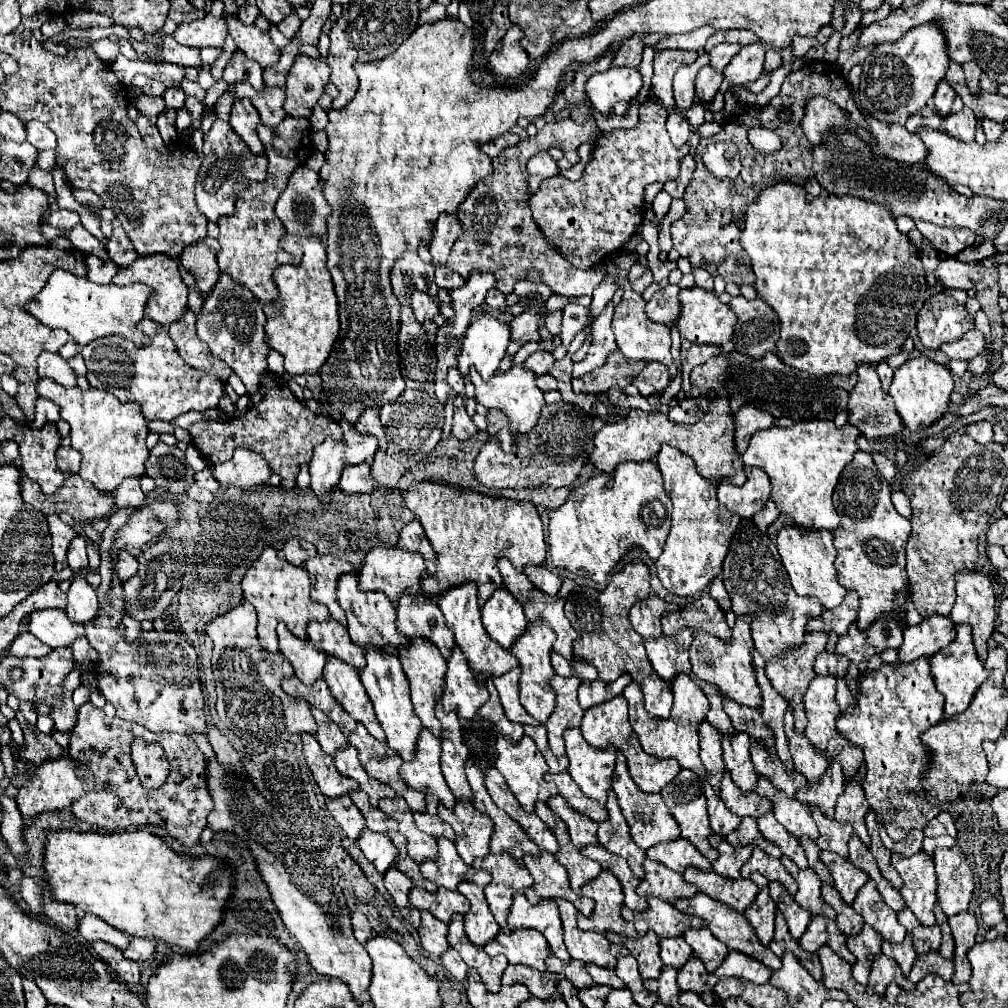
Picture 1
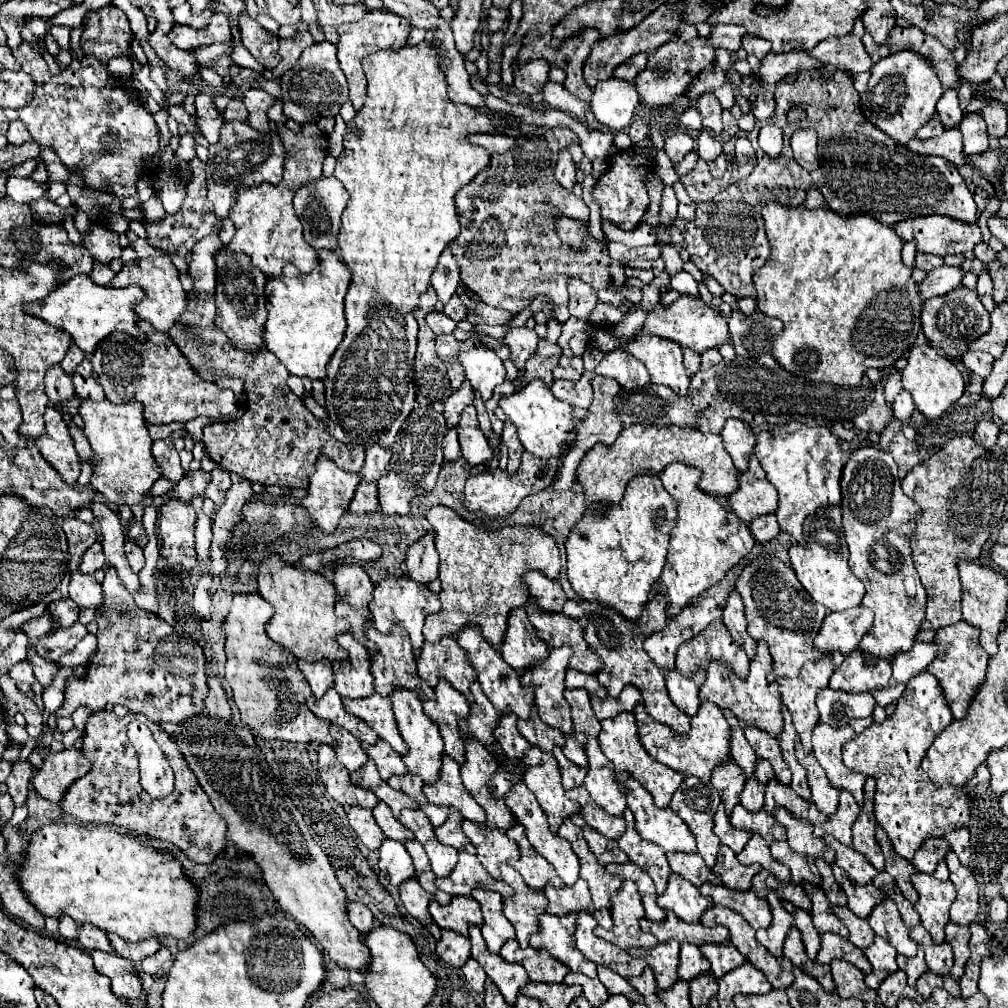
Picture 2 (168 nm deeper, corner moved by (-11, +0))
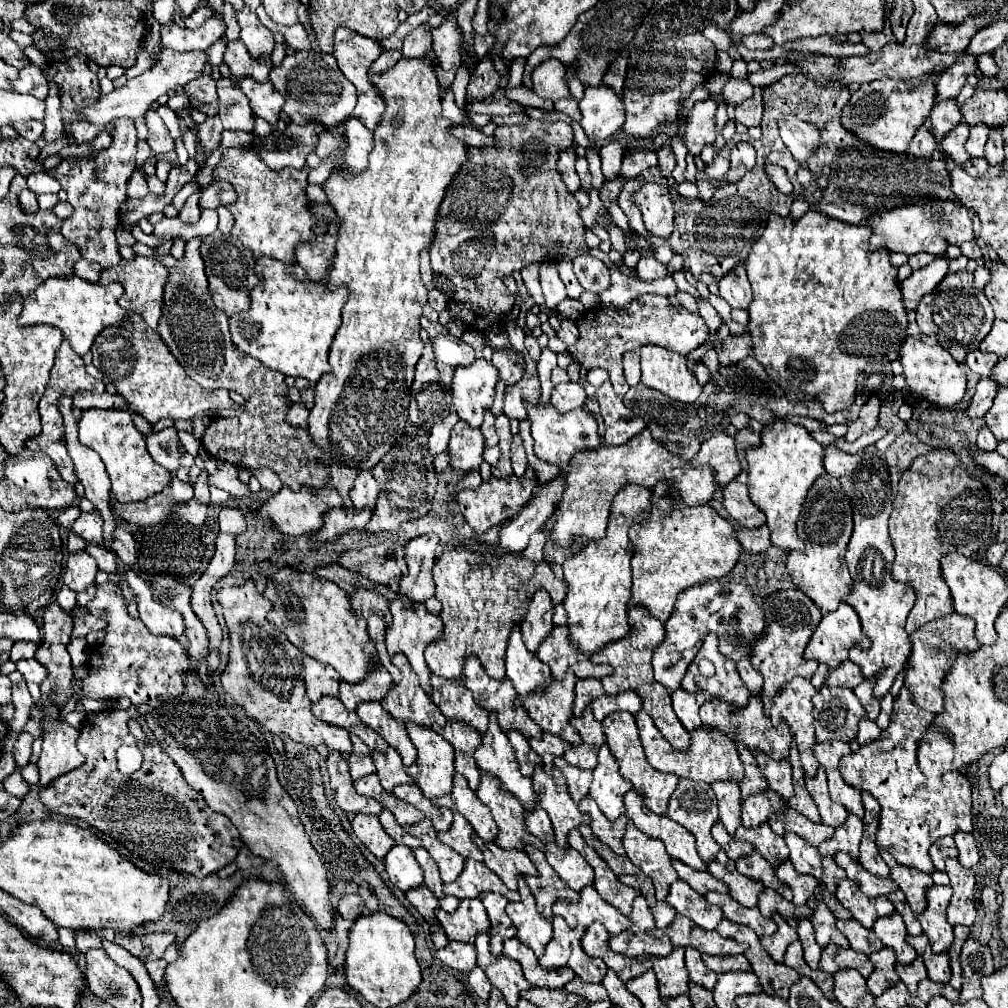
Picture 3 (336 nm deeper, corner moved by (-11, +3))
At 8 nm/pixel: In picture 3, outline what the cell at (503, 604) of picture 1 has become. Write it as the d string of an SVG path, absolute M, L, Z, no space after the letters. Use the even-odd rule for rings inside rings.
M519 625L511 633L511 641L507 647L507 677L513 683L517 695L525 697L537 693L551 685L551 671L543 665L537 655L529 653L523 639Z

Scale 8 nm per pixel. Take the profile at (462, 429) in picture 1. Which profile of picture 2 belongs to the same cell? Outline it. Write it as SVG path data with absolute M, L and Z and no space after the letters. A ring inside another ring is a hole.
M473 404L463 410L463 414L459 418L459 430L457 432L459 432L461 454L469 464L477 466L477 464L485 464L493 458L493 450L479 428Z

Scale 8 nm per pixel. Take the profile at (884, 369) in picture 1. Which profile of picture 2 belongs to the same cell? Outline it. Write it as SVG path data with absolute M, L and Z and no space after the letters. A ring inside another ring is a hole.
M901 390L901 392L897 394L895 402L893 402L895 418L907 422L907 418L911 418L911 412L913 412L913 410L915 410L915 406L913 406L913 402L911 402L911 396L909 396L905 390Z

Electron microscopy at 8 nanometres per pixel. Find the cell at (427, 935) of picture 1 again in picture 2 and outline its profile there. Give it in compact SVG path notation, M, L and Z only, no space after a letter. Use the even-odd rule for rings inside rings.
M441 930L441 940L437 942L437 956L451 964L451 966L463 966L465 960L471 956L471 942L467 936L459 936L457 932Z

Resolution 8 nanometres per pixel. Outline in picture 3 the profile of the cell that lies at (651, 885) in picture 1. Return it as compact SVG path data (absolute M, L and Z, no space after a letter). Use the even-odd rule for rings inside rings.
M675 881L669 889L667 903L677 909L677 913L683 913L689 917L693 923L697 923L703 929L717 929L719 921L723 919L723 913L719 907L709 905L703 895L693 891L685 881Z

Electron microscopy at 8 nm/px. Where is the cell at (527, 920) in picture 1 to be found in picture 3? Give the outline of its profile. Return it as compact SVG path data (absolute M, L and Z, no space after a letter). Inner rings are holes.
M563 917L553 919L553 939L549 941L543 957L539 959L539 965L545 969L559 969L559 967L571 967L577 977L581 977L587 983L601 983L607 965L601 959L589 957L581 949L581 937L585 929L575 927L571 929Z

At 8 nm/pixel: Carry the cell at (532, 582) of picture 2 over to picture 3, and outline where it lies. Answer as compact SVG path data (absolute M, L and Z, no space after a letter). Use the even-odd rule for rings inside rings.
M537 591L533 601L529 603L529 613L521 623L521 635L527 643L529 653L537 653L543 637L547 637L553 629L551 623L553 617L553 605L545 591Z

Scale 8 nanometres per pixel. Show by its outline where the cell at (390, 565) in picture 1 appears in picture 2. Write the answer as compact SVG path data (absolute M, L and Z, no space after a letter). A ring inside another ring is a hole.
M389 574L381 580L381 584L375 586L373 590L373 600L369 604L369 610L375 618L375 624L377 628L387 634L391 630L391 626L397 622L401 624L409 638L411 638L411 644L413 644L413 652L419 654L419 648L423 644L423 634L421 634L421 628L423 628L423 622L425 622L425 614L429 612L439 612L441 604L439 604L439 596L435 592L429 590L429 586L425 584L415 584L415 580L411 580L409 576L395 576L395 574Z

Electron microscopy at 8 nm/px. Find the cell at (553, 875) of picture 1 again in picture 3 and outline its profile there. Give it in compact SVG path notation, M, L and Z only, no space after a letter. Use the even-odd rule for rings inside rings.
M587 885L581 891L579 901L557 901L553 905L553 913L563 917L571 929L577 925L589 927L593 921L599 921L609 931L609 935L619 935L631 927L631 919L603 901L593 885Z

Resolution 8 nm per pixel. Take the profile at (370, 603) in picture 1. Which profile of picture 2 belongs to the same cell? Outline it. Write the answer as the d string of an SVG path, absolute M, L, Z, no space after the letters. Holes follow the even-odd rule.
M369 618L365 624L365 636L375 642L377 650L369 650L371 652L371 672L375 676L375 692L379 692L381 696L389 696L393 692L393 688L409 688L415 690L419 694L419 698L433 694L429 684L423 684L423 678L417 676L417 666L415 666L415 654L411 648L411 642L407 640L407 632L403 632L403 628L393 628L387 636L383 636L377 628L375 622Z

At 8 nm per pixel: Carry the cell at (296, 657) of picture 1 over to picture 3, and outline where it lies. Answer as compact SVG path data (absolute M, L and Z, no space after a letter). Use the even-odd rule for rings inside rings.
M303 657L303 675L307 685L307 697L315 703L325 695L337 697L339 695L339 675L331 665L323 665L311 657Z

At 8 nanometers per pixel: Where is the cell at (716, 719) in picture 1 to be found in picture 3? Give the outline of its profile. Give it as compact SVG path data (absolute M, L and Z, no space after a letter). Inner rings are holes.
M741 747L739 749L739 759L741 759L743 767L745 767L745 777L739 783L739 787L741 787L741 801L745 801L745 797L761 793L763 787L767 787L767 783L763 783L763 775L759 773L755 755L751 755L751 751L747 751L745 747Z

